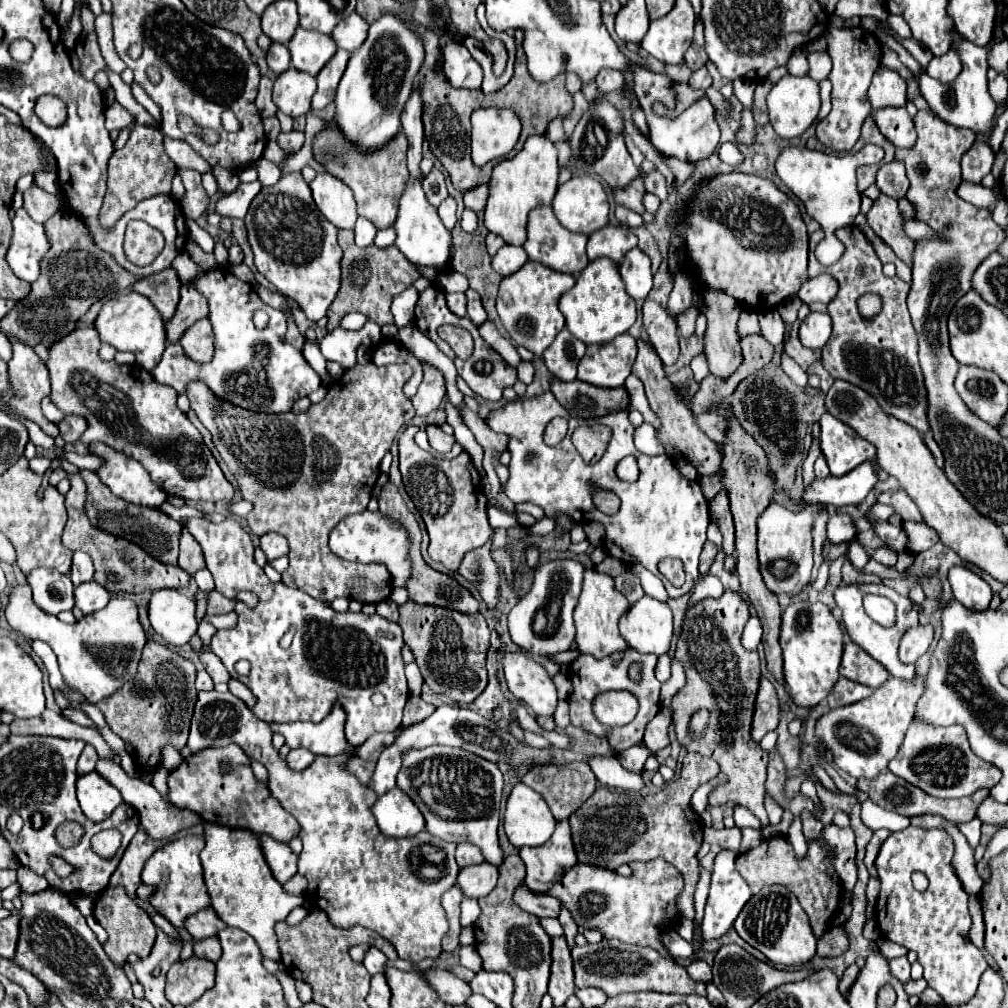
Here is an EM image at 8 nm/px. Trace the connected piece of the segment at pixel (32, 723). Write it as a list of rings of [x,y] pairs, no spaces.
[[[45,711],[41,717],[31,719],[15,719],[11,723],[11,735],[53,735],[63,739],[83,739],[85,743],[93,745],[99,753],[99,759],[115,759],[117,753],[105,743],[101,733],[89,727],[81,727],[69,719],[65,719],[61,713]]]

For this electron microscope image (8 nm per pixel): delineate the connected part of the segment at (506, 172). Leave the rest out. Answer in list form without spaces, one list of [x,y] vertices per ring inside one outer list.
[[[545,135],[529,137],[523,149],[511,157],[503,159],[493,167],[493,177],[489,181],[489,201],[485,207],[485,227],[503,237],[509,245],[523,245],[527,239],[527,215],[531,209],[541,205],[551,205],[559,179],[557,149]]]

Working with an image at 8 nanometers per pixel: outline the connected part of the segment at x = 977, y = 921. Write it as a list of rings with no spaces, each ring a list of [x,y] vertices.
[[[969,897],[969,911],[971,911],[972,918],[971,933],[969,933],[969,937],[971,937],[971,941],[973,941],[979,949],[983,949],[985,923],[983,920],[983,911],[981,905],[979,905],[979,899],[977,899],[977,897]]]

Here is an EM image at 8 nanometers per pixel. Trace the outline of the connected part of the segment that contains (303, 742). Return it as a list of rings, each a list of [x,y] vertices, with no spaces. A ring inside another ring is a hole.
[[[339,707],[329,713],[323,723],[289,723],[271,725],[273,733],[281,733],[291,749],[305,747],[315,755],[341,755],[353,751],[344,733],[346,715]]]

